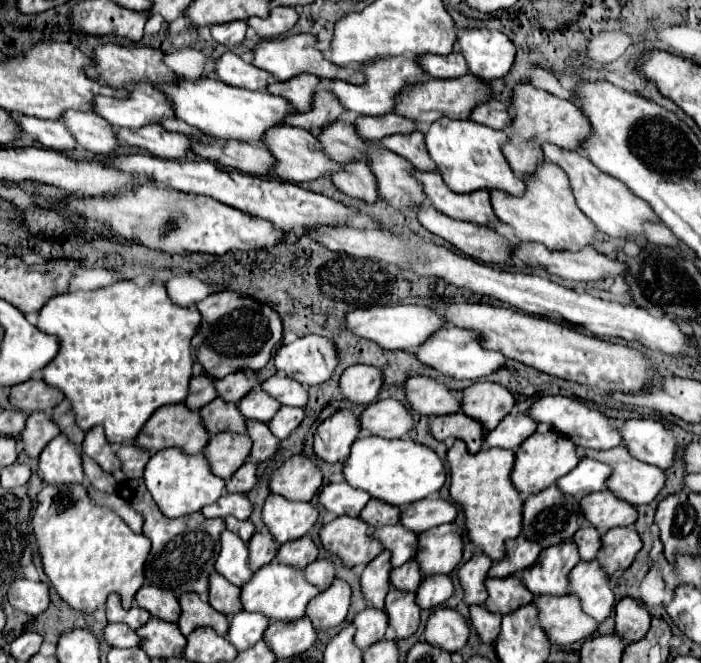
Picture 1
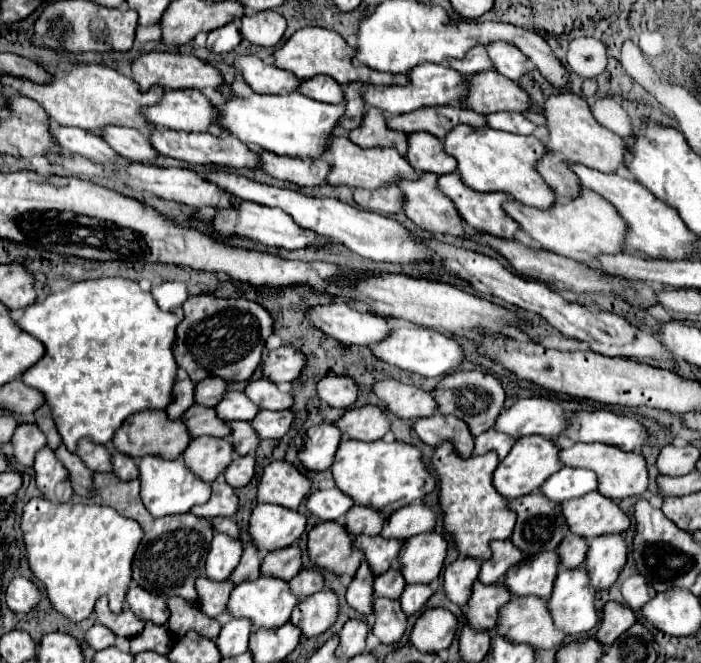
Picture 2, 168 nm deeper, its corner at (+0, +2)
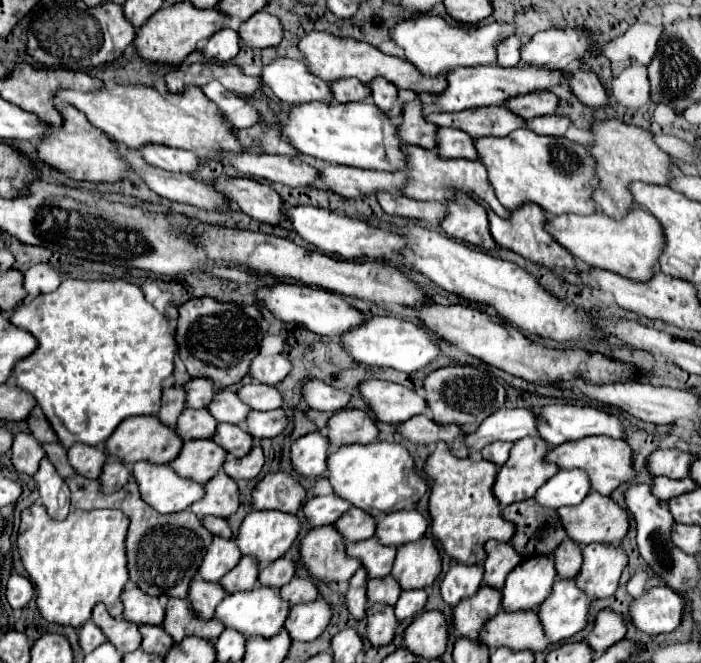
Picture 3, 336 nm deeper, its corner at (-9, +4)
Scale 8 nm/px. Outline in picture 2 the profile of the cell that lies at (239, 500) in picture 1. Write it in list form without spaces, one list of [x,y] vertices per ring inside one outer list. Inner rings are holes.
[[[215,480],[209,502],[205,502],[201,506],[193,506],[191,512],[201,518],[217,518],[217,516],[233,516],[237,512],[237,508],[239,508],[239,498],[237,498],[235,490],[231,486],[227,486],[227,482]]]

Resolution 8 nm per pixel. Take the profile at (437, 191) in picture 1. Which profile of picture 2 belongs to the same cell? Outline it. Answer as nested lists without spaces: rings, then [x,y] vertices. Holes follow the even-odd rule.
[[[457,172],[443,174],[437,178],[437,188],[451,198],[459,216],[467,222],[469,228],[485,234],[493,234],[499,238],[513,238],[513,232],[519,228],[501,208],[501,204],[509,198],[503,192],[481,194],[467,188]]]

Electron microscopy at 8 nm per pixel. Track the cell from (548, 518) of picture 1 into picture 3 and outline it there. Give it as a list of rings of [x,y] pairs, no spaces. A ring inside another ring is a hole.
[[[532,498],[506,506],[502,510],[502,516],[514,524],[516,532],[510,544],[524,558],[552,554],[566,536],[558,514],[554,510],[538,506]]]

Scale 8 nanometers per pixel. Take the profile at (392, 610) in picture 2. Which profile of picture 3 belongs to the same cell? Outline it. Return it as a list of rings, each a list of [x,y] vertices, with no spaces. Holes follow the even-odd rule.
[[[372,604],[366,608],[366,634],[372,646],[386,646],[392,642],[398,620],[394,616],[392,606]]]

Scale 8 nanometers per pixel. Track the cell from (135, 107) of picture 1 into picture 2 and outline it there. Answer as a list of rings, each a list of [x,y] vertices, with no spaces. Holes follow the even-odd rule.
[[[167,90],[161,102],[145,106],[141,116],[159,128],[205,132],[215,122],[217,110],[197,90]]]

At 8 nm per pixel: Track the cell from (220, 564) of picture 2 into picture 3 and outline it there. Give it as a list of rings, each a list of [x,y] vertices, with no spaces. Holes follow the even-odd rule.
[[[214,536],[208,552],[204,554],[204,562],[200,562],[200,578],[206,582],[218,582],[226,572],[230,572],[238,560],[242,558],[236,542]]]

